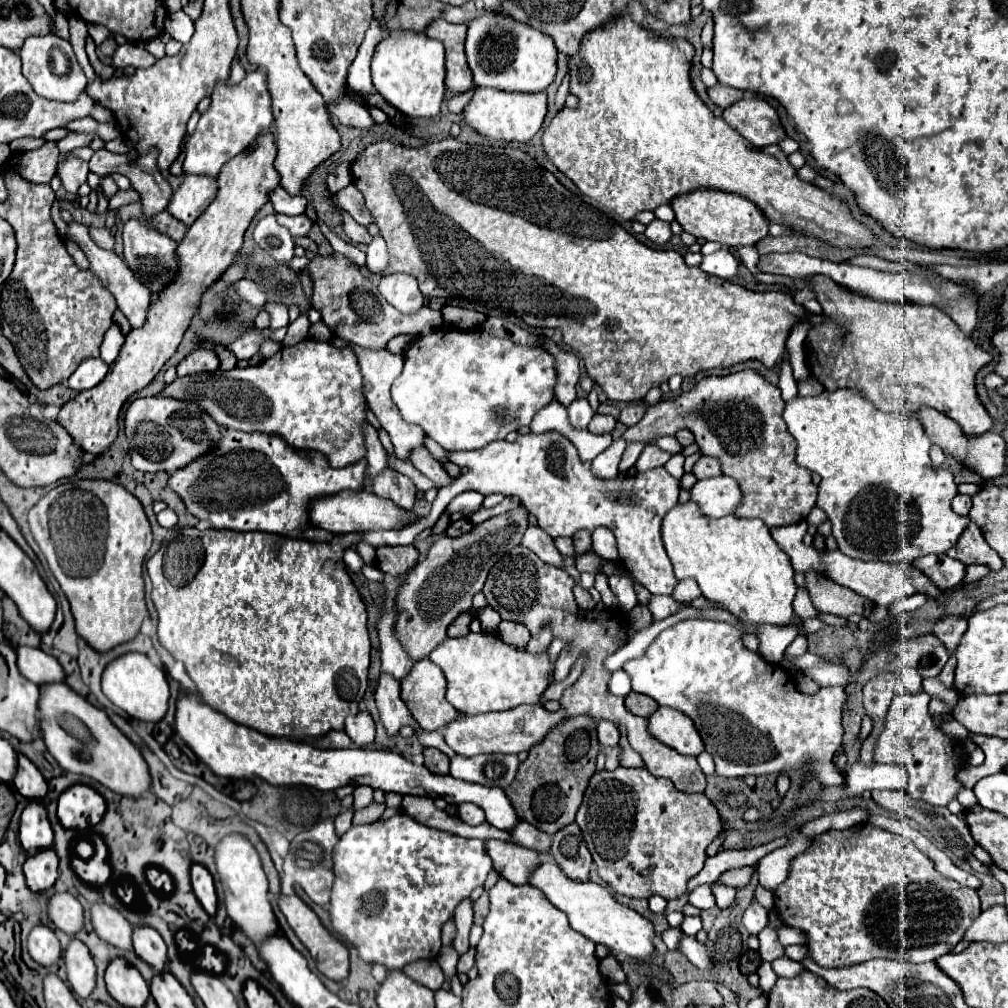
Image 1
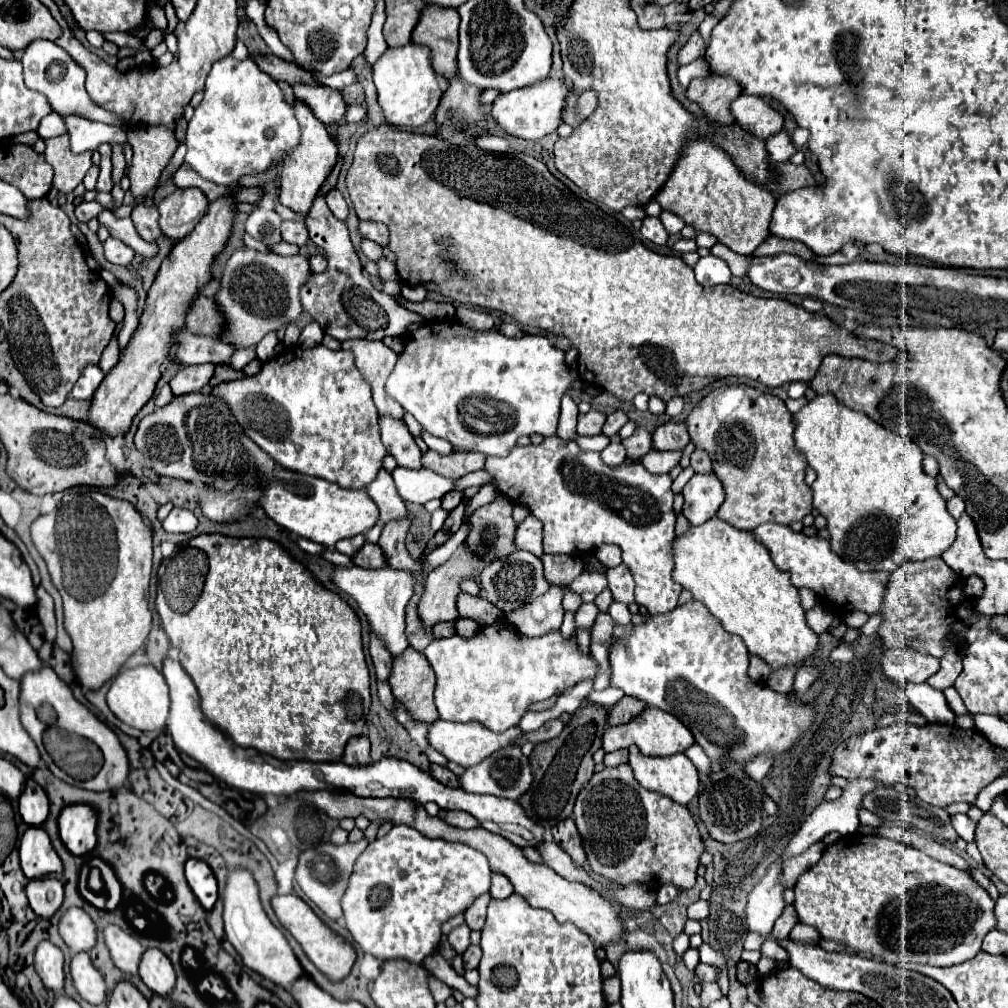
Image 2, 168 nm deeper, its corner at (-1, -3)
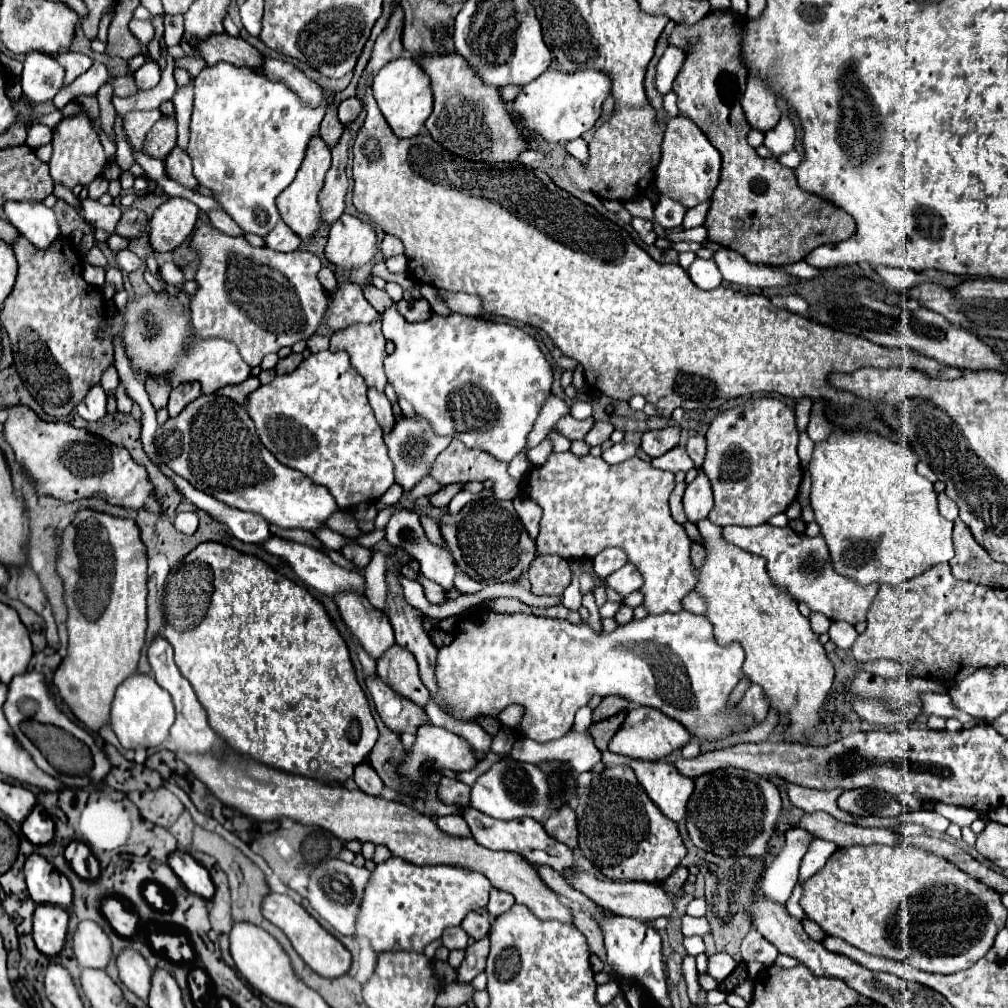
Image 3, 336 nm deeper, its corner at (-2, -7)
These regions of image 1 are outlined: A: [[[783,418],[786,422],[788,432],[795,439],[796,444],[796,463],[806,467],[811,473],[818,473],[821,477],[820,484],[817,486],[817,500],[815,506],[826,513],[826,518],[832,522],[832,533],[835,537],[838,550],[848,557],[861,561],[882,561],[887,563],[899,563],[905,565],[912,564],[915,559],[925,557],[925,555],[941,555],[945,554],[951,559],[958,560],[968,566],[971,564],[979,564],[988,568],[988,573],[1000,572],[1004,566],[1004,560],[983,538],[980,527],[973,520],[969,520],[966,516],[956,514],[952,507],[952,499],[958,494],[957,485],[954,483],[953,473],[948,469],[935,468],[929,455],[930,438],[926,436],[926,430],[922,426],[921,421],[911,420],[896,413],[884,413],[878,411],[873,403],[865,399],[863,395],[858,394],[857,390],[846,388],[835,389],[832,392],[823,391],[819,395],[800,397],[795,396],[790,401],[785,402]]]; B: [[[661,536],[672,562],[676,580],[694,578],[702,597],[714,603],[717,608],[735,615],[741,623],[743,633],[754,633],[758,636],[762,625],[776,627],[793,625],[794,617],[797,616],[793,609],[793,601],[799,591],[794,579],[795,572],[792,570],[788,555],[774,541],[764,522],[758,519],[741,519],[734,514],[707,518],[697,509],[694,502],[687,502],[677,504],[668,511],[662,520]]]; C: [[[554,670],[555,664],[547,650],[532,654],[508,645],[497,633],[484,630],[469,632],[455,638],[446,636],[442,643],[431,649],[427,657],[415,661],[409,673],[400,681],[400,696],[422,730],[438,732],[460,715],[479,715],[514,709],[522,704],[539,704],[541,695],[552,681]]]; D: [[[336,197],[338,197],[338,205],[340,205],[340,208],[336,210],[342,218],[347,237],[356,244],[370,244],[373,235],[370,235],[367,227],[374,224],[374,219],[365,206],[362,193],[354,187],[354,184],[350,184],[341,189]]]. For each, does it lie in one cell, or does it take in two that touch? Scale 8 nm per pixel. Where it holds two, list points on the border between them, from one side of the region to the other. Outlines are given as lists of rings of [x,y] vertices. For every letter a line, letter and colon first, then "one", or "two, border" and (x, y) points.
A: two, border (969, 520), (957, 540), (945, 554)
B: one
C: two, border (426, 657), (439, 668), (445, 677), (445, 699), (460, 714)
D: two, border (340, 208), (353, 218), (366, 228)

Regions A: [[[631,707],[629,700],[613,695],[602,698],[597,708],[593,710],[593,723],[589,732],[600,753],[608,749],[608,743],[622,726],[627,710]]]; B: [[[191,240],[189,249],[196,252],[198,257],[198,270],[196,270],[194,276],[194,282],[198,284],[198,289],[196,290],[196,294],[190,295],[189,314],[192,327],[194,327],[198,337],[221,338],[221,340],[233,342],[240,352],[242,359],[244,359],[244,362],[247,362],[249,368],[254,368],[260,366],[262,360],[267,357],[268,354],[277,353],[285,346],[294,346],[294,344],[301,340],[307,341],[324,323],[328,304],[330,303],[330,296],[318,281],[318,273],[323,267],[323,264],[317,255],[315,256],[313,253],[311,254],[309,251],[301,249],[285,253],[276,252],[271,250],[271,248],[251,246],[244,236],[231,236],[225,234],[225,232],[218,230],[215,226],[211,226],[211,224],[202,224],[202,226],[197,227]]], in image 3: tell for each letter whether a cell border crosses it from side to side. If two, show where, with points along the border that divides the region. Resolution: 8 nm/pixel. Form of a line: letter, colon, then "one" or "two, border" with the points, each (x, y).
A: two, border (626, 711), (619, 711), (607, 718), (593, 722)
B: one

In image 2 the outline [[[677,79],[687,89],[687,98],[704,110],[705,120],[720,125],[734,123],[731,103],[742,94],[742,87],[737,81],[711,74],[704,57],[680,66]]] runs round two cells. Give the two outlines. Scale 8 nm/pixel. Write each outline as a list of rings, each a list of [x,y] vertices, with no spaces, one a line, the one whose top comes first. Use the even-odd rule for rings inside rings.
[[[701,57],[689,62],[689,64],[680,66],[677,72],[677,79],[681,86],[688,88],[691,80],[705,79],[709,75],[711,75],[709,64],[704,60],[704,57]]]
[[[709,75],[705,79],[691,80],[687,98],[704,110],[705,120],[720,125],[734,123],[731,103],[742,94],[742,87],[733,78]]]

